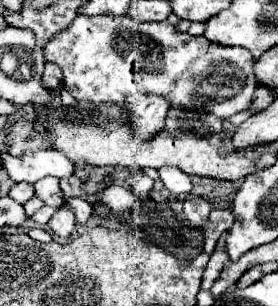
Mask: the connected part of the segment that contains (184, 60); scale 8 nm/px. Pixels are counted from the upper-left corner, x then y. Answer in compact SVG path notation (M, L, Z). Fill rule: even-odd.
M77 16L73 24L63 30L53 42L45 46L45 60L57 64L63 70L63 88L79 102L91 102L93 106L115 104L121 110L119 120L131 120L133 114L127 104L127 94L155 94L169 100L171 106L205 110L217 118L229 118L251 104L255 92L253 58L245 58L245 50L237 48L207 48L211 44L205 36L189 36L177 32L169 22L135 22L125 16Z

